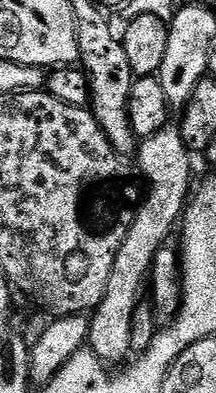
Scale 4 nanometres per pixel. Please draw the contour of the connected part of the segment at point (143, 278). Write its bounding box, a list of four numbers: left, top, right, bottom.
[87,125,193,365]

